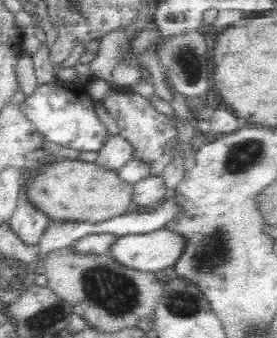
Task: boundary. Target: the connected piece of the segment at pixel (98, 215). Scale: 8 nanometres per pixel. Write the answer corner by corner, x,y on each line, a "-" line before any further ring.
65,160
63,163
47,165
29,187
31,200
45,210
49,219
81,220
97,223
123,215
134,207
134,183
119,176
119,172
97,162

